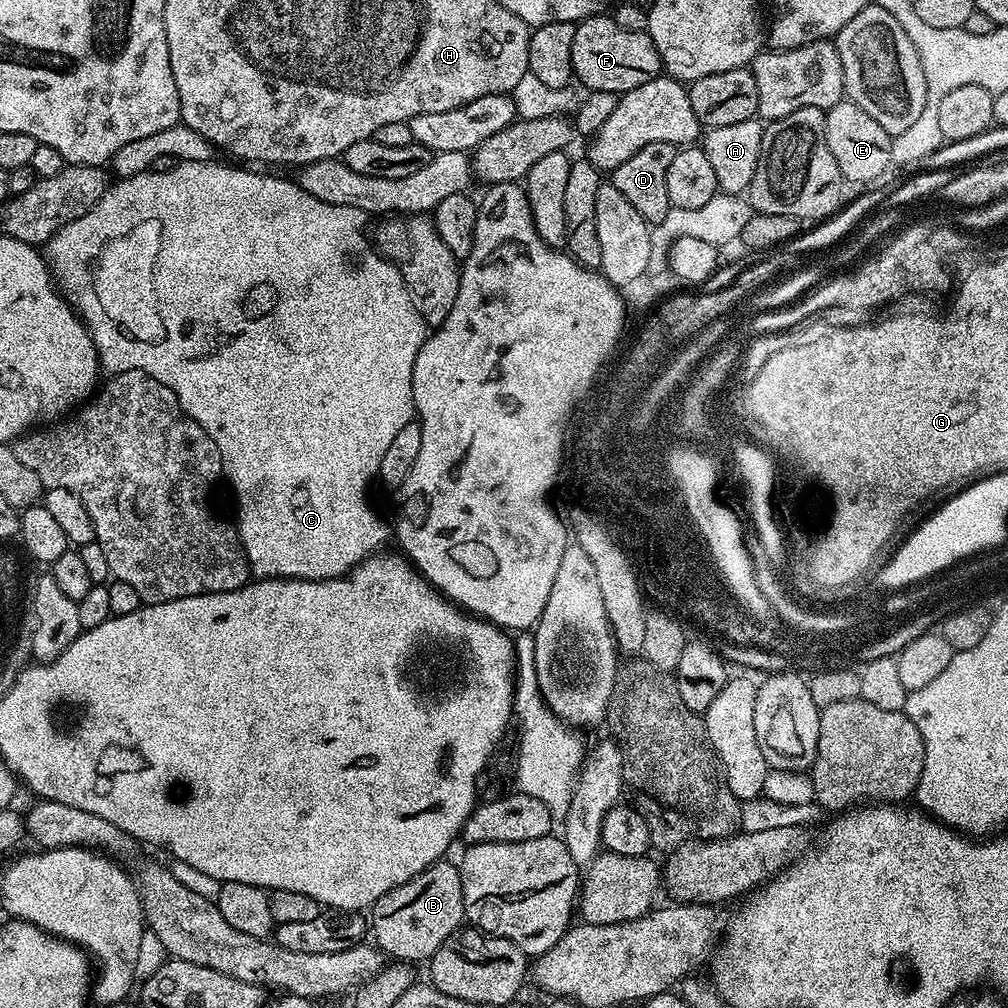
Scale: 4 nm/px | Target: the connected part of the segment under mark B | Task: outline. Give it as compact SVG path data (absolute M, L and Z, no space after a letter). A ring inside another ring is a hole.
M447 859L436 861L426 870L422 870L422 874L410 878L410 882L402 882L402 886L382 894L382 898L378 898L378 902L372 905L370 936L375 947L379 948L385 957L396 962L417 962L416 960L427 962L438 950L438 946L442 946L442 942L446 942L446 938L450 938L455 932L460 931L466 920L464 899L462 898L462 878L459 867L455 863L448 863Z

